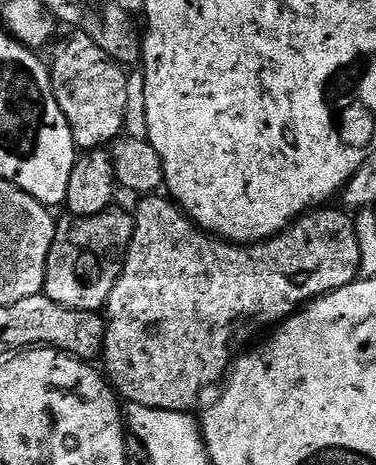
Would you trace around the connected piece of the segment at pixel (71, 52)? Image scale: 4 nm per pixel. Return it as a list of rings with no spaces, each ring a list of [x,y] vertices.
[[[83,32],[73,34],[76,35],[57,48],[52,62],[50,58],[54,100],[58,100],[58,108],[62,108],[66,124],[70,124],[77,151],[108,148],[125,133],[128,74],[116,59],[94,44],[90,35]]]

